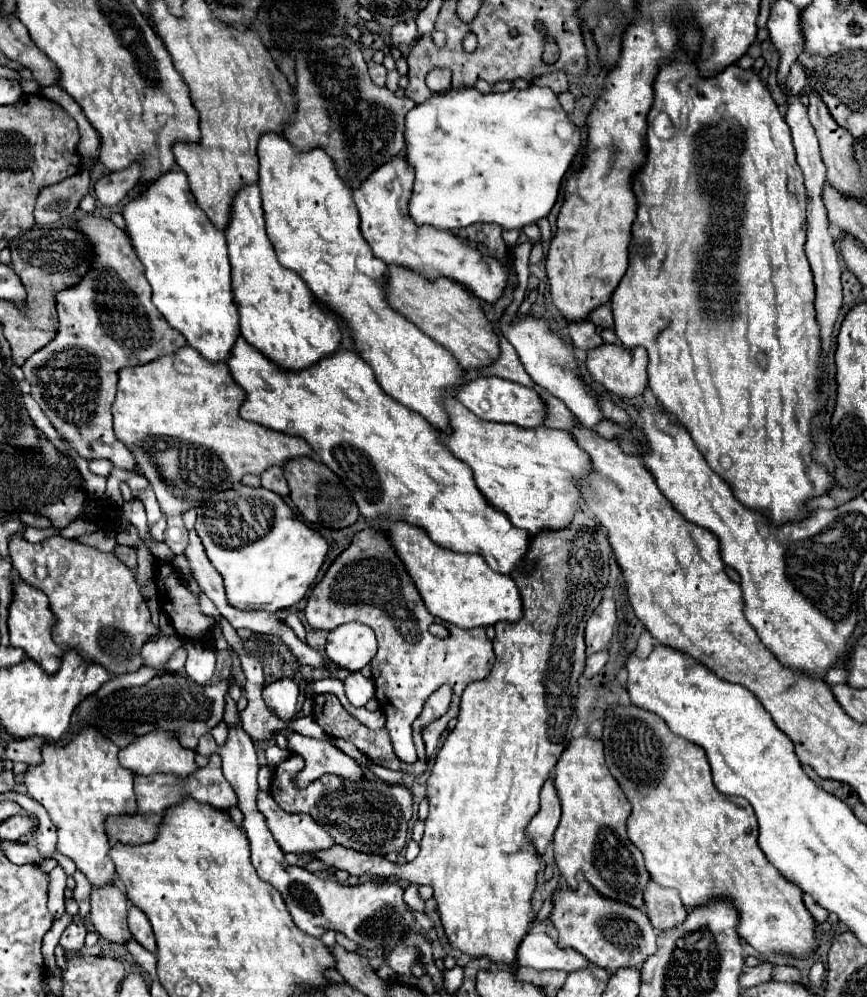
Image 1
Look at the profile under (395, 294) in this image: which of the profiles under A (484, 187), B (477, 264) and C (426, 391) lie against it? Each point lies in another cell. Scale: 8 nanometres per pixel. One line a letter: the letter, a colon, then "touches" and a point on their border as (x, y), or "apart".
A: apart
B: touches (436, 279)
C: touches (416, 325)

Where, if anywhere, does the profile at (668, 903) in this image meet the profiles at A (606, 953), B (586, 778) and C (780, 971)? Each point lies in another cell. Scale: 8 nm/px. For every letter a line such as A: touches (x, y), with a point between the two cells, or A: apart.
A: touches (650, 921)
B: touches (644, 893)
C: apart

